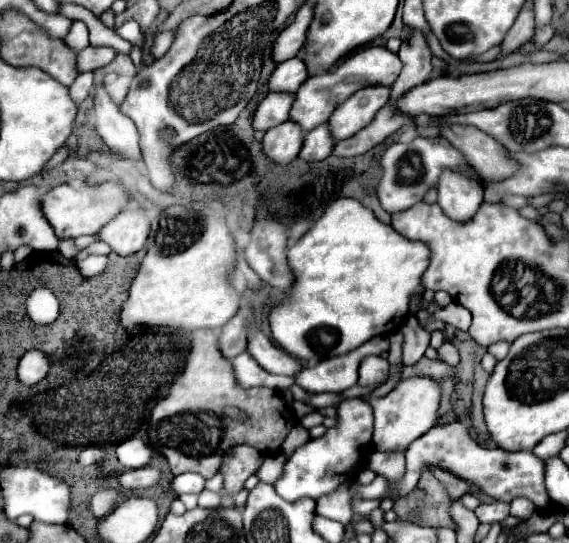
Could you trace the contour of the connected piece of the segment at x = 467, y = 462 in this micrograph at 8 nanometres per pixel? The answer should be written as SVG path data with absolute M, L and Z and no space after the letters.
M470 411L464 419L456 419L446 425L438 425L436 429L424 433L416 439L406 451L406 475L400 481L400 495L408 495L420 477L424 465L438 465L442 469L452 471L456 477L476 483L486 495L498 501L512 501L516 497L526 497L534 503L536 509L542 509L542 485L544 485L544 461L538 459L532 451L508 453L502 449L484 449L470 437Z

